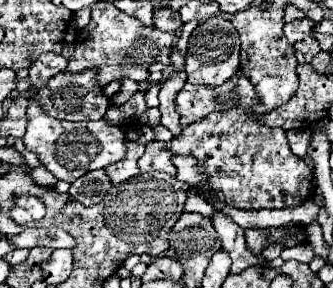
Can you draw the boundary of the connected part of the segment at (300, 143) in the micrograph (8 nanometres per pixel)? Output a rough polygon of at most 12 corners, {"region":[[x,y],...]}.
{"region":[[287,130],[289,148],[314,167],[307,154],[309,130]]}

